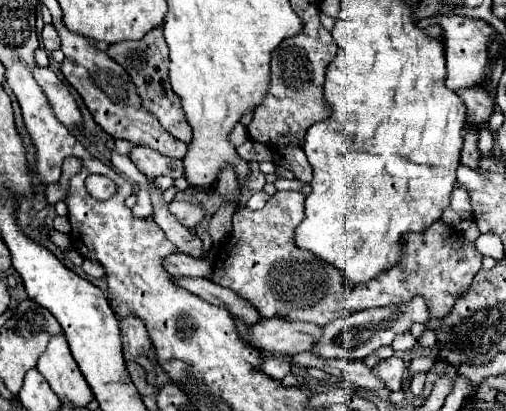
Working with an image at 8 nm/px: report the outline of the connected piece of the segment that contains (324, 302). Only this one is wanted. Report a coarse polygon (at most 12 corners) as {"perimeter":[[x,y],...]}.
{"perimeter":[[305,195],[239,207],[211,279],[267,319],[327,325],[427,299],[445,317],[483,255],[437,221],[349,291],[295,245]]}

